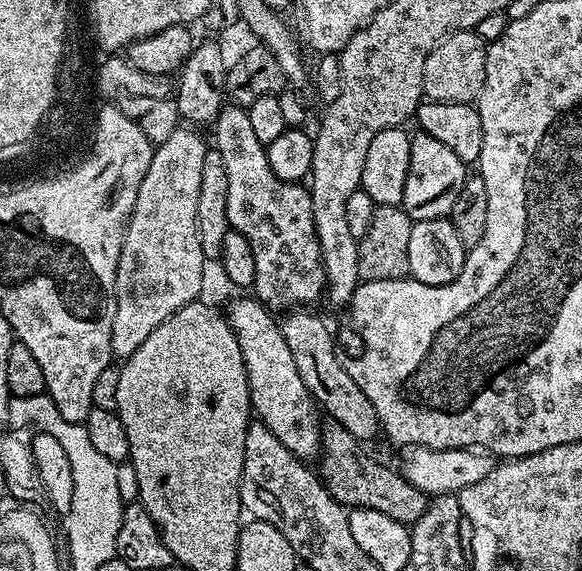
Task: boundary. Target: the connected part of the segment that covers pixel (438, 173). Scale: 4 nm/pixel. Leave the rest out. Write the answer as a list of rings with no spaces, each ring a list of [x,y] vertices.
[[[418,131],[411,139],[411,162],[400,206],[411,220],[444,220],[450,215],[465,185],[467,165],[443,142]]]

